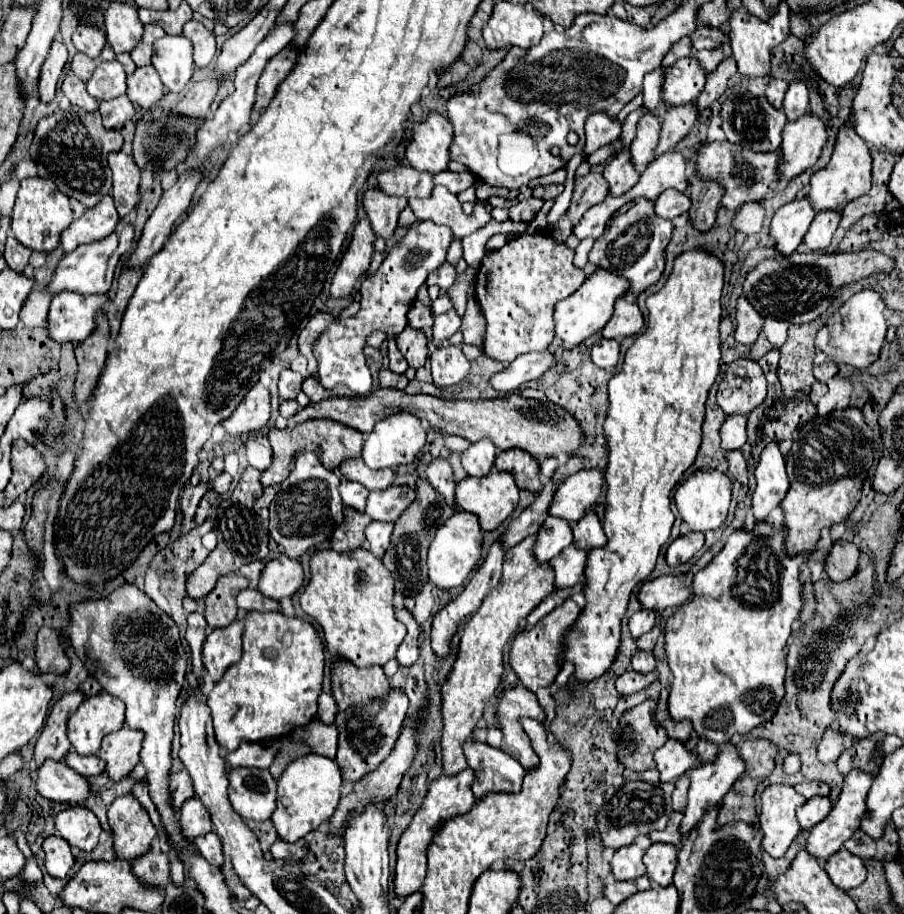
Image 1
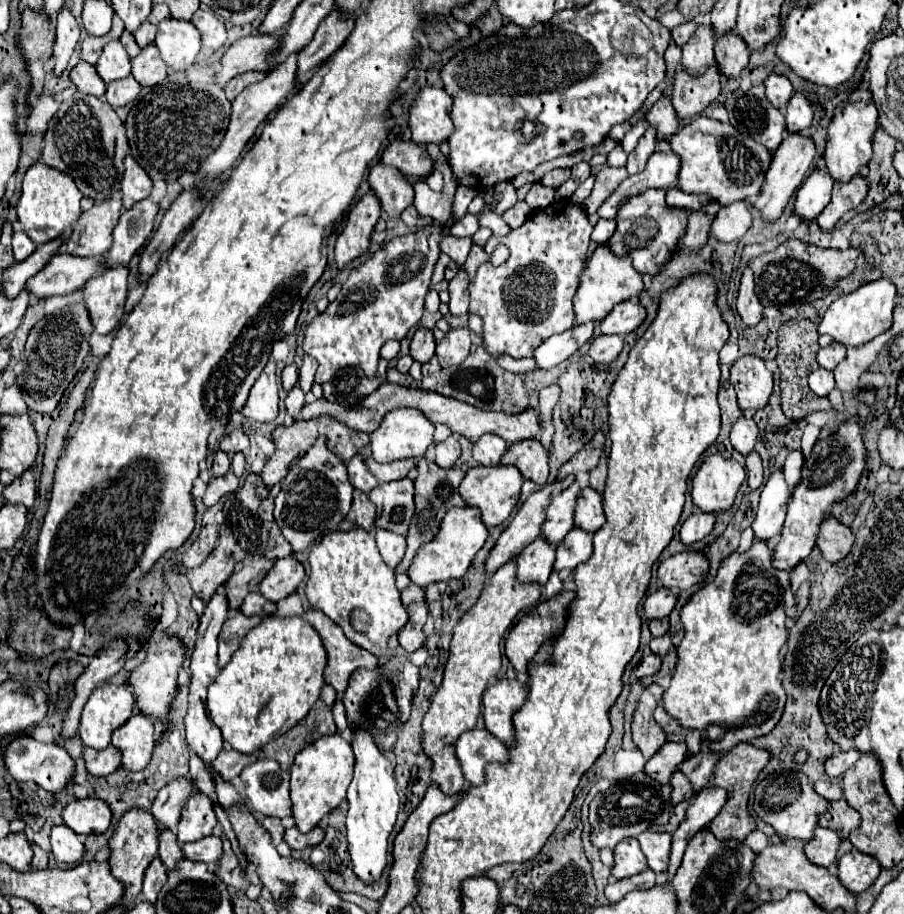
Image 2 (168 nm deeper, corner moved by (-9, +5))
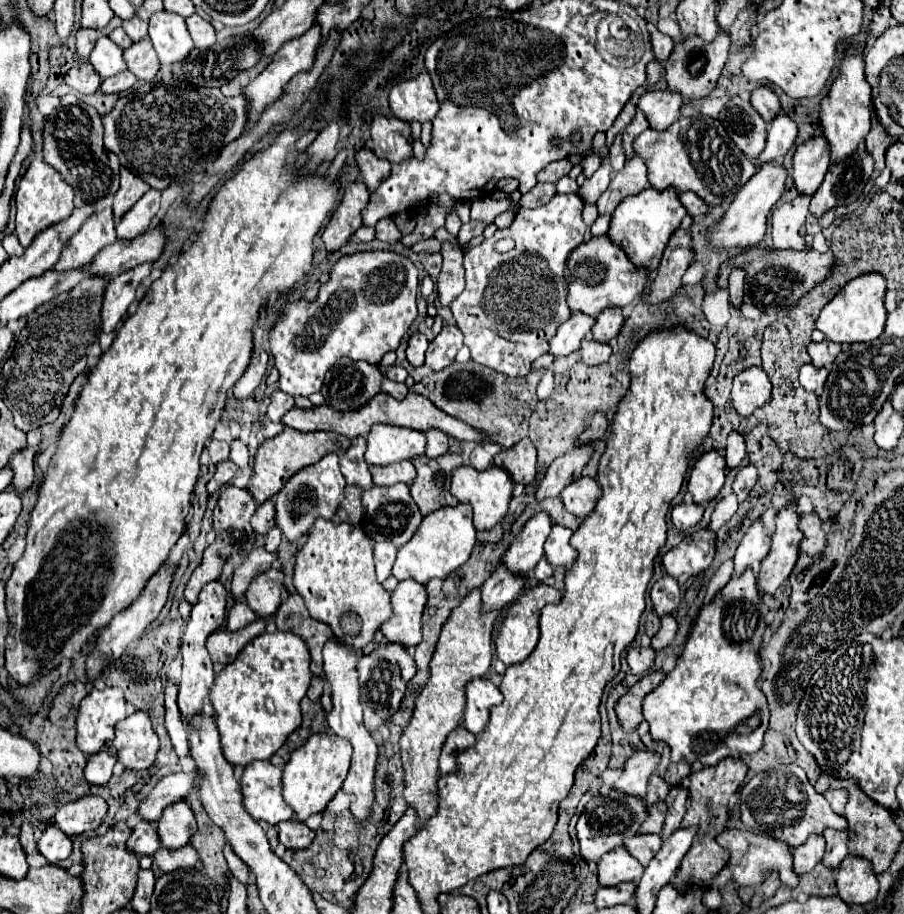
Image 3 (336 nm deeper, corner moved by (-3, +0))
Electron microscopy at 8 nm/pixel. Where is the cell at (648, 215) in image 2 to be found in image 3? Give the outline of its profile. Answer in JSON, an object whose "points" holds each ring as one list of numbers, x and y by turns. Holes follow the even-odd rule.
{"points":[[648,187,646,191,642,191,640,195,632,195,628,199,624,199,616,211,612,213,612,223,610,223,610,231,608,237,612,239,612,243,616,243,626,255,628,259,638,267,638,269,652,269,652,259,660,253,664,253,670,235,680,227,682,219,686,217,686,211,692,217,704,215,708,211,708,205,694,195,692,191,686,193,676,193,676,191,656,191,654,187],[680,197,680,201,678,201],[684,207,686,209,684,209]]}

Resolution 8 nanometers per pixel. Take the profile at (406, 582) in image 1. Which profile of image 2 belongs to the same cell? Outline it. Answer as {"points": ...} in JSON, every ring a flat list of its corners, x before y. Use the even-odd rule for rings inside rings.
{"points":[[420,458,418,460,418,476,414,480,414,488,416,488,416,494,414,494,414,502,416,502,416,514,412,518,412,526,406,534,406,540,408,540,408,548,406,548,406,556,404,560,398,564,398,572,406,574,418,546,430,542,436,532,438,532,438,526,440,526,440,520,444,518,446,510,450,510,452,506,466,506,464,500,460,498,458,494,458,486,460,486,460,480,464,478,464,472,458,468,458,466,452,466,450,470,442,470,440,466,436,466,434,460,430,458]]}

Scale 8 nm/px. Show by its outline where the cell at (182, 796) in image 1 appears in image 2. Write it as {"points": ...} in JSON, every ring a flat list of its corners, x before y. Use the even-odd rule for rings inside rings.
{"points":[[186,776,174,778,158,792,158,796,150,808,152,816,156,818,158,830,176,832,176,826,180,820,180,810,192,792,194,792,194,786,192,786,192,782,188,782]]}

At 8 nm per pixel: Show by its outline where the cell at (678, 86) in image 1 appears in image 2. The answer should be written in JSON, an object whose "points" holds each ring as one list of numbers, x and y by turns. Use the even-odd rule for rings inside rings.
{"points":[[700,22,696,34,682,46,682,66,690,74,702,74,714,62,714,42,716,34,712,34,712,26]]}

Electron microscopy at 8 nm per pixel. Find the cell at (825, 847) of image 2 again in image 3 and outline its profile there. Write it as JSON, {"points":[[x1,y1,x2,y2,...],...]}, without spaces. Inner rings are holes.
{"points":[[810,835,808,841,800,847,794,847,792,855,794,855,794,871,798,875,810,873,824,857,826,851,826,841,822,835]]}

